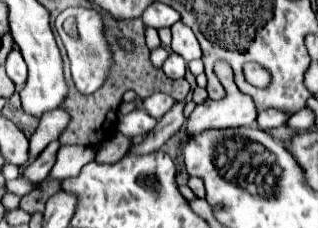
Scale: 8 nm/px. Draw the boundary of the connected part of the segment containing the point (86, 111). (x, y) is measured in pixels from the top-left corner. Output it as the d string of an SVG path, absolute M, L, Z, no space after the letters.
M142 20L126 22L126 36L136 42L136 50L134 50L134 54L126 54L124 64L112 64L110 66L102 88L98 88L90 96L84 96L70 84L70 92L68 92L68 98L64 100L62 108L68 110L72 120L70 120L68 128L62 132L62 136L60 136L60 144L78 144L78 146L96 148L96 146L108 142L108 138L112 138L112 134L116 130L114 126L118 122L118 108L122 104L122 94L126 90L134 90L140 98L148 98L148 96L152 96L156 92L170 94L178 102L186 98L186 94L190 90L188 82L186 80L182 80L182 82L180 80L168 80L164 76L164 72L150 62L150 50L148 50L148 46L144 42L144 24L142 24Z

